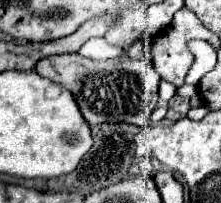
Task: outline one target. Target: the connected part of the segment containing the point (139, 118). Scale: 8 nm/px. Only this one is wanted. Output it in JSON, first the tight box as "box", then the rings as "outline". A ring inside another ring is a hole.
{"box":[35,53,161,127],"outline":[[[77,53],[53,55],[53,57],[41,59],[35,71],[55,83],[61,83],[65,89],[69,89],[83,117],[87,119],[91,127],[105,121],[145,125],[151,111],[155,109],[157,89],[161,81],[161,77],[155,73],[149,61],[131,59],[129,55],[121,55],[117,59],[107,59],[107,61],[91,61]]]}

